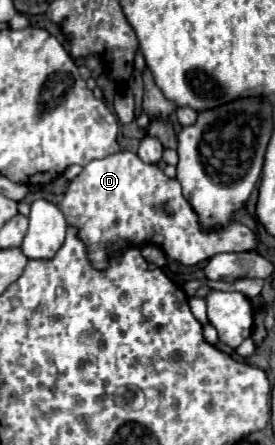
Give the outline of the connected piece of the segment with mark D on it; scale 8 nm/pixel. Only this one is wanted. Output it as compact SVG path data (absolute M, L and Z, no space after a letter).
M120 150L102 160L92 160L88 166L84 166L82 172L68 184L68 190L60 202L60 210L64 212L68 224L80 228L80 238L88 244L90 260L92 264L96 264L96 268L104 268L104 264L108 264L108 252L106 252L108 242L116 244L118 248L126 248L126 240L138 244L140 242L158 244L172 260L178 260L186 266L194 266L220 252L250 252L258 246L258 236L254 234L254 230L240 222L234 222L218 232L208 234L202 232L196 212L182 196L180 182L176 178L168 178L160 166L146 164L134 152L128 150Z

